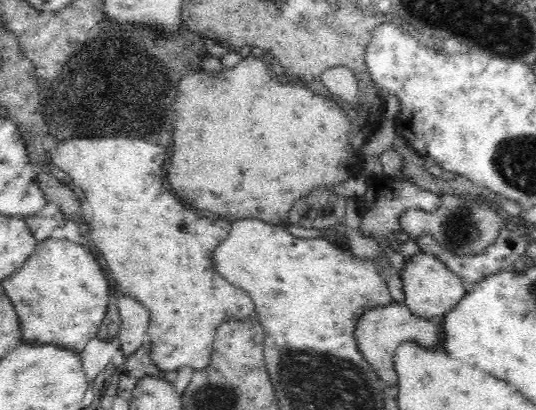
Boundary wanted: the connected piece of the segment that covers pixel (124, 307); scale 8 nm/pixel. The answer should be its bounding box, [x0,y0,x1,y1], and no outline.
[117,298,150,358]

